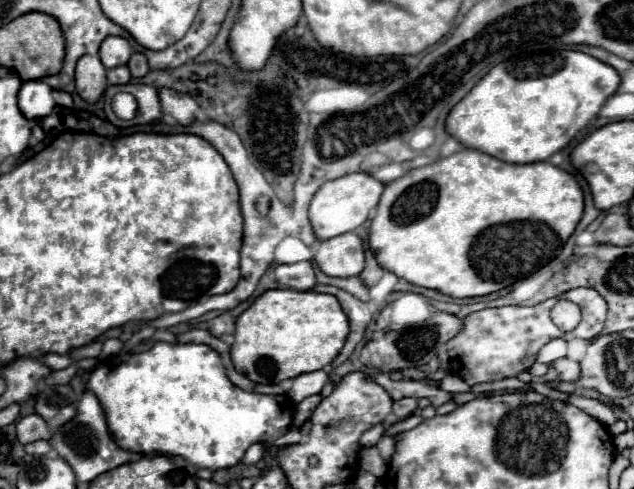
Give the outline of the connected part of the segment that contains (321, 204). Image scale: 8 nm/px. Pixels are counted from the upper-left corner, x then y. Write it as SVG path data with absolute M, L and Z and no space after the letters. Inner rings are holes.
M365 172L345 174L341 178L325 182L317 190L317 194L313 196L311 206L309 206L309 220L313 224L315 236L319 240L329 240L333 236L339 236L339 234L359 228L365 220L369 220L371 212L377 208L383 188L385 188L383 182L375 180L371 174L365 174Z

